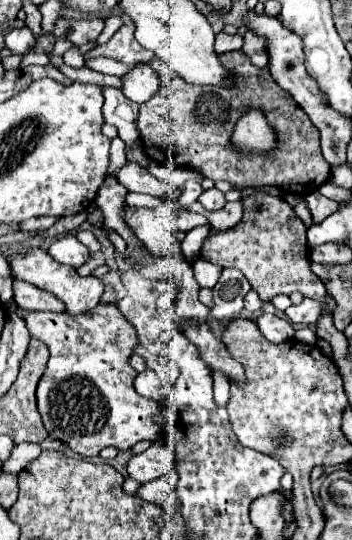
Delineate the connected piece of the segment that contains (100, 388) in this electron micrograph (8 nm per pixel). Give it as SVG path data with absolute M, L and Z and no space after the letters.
M98 304L94 310L70 316L66 312L38 312L16 308L16 314L26 322L30 334L42 340L50 348L50 360L46 372L42 374L36 390L38 410L48 434L56 440L68 444L80 456L98 456L98 452L106 446L114 446L118 450L130 450L140 440L156 440L162 430L162 408L160 404L142 398L134 390L134 378L138 372L128 364L128 358L136 346L134 328L122 318L114 304Z

